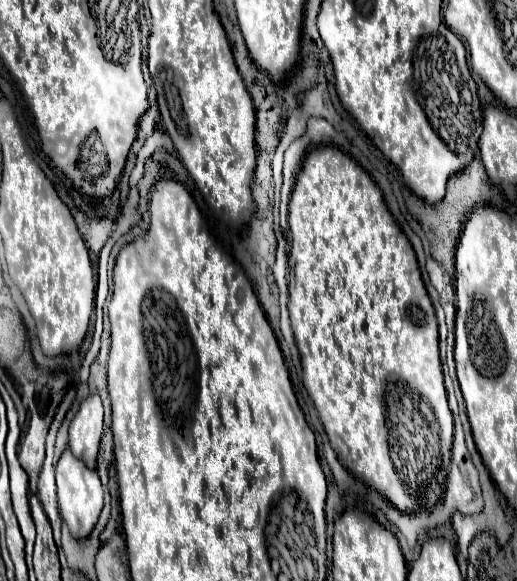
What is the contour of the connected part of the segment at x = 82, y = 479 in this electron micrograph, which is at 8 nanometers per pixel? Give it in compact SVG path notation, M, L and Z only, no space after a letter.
M66 448L56 466L56 484L58 484L58 508L62 520L68 524L70 532L74 532L74 536L88 536L90 528L94 528L94 524L98 522L98 516L102 512L102 500L104 500L98 472L82 464L82 460L78 460Z

